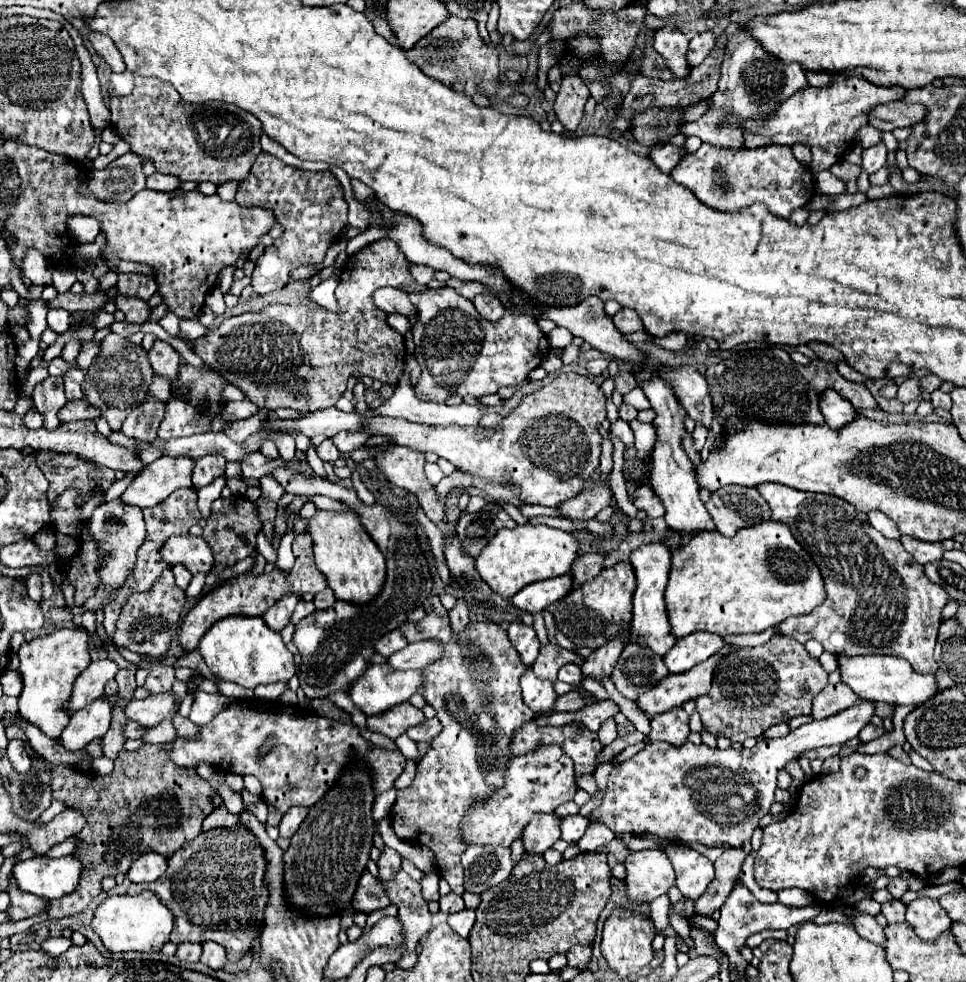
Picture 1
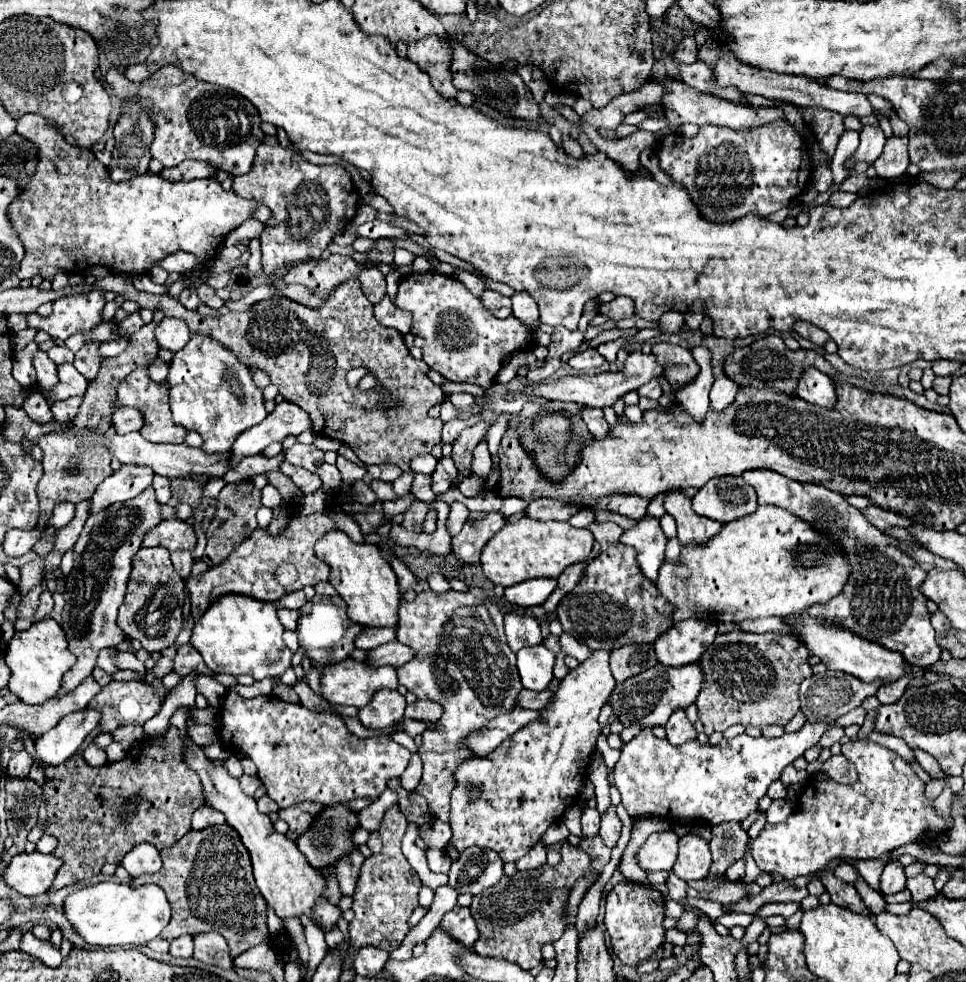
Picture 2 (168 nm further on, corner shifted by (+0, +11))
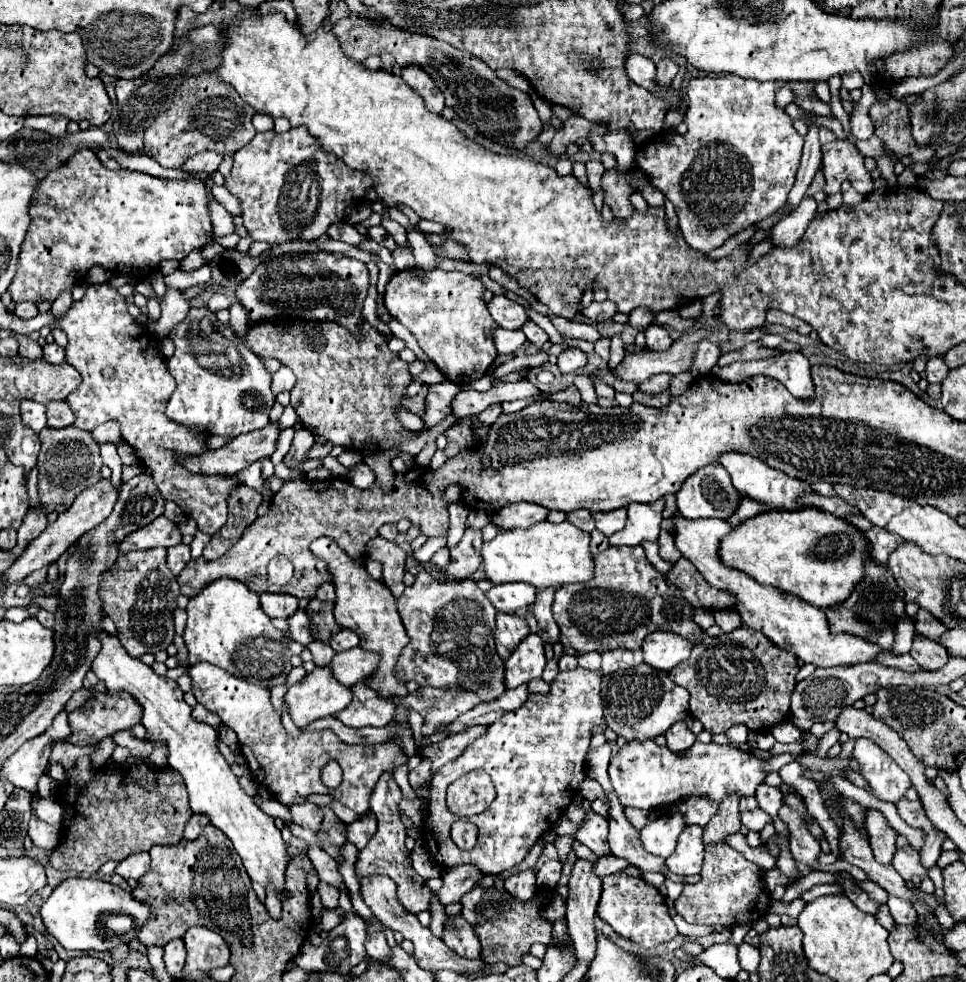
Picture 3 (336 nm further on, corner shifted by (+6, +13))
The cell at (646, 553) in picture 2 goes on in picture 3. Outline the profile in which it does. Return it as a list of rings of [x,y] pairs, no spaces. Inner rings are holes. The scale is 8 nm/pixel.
[[[664,498],[650,504],[630,504],[626,528],[610,536],[612,546],[636,546],[644,540],[658,540],[664,512]]]

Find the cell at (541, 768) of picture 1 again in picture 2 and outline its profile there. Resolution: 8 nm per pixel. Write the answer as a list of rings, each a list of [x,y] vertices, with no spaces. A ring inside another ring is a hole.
[[[594,650],[588,660],[570,670],[562,680],[552,704],[540,710],[538,722],[504,740],[488,756],[474,756],[460,764],[456,788],[450,796],[450,846],[458,852],[470,846],[492,848],[504,862],[518,860],[576,802],[580,784],[586,780],[590,754],[602,730],[598,724],[600,708],[616,686],[608,658],[608,650]],[[474,790],[478,798],[470,800]]]

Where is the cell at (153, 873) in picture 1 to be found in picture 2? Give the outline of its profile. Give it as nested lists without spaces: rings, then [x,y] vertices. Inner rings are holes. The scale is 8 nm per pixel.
[[[142,842],[136,848],[132,848],[124,860],[122,866],[128,870],[128,874],[132,878],[140,876],[140,874],[154,874],[162,868],[162,860],[160,860],[160,852],[156,846]]]

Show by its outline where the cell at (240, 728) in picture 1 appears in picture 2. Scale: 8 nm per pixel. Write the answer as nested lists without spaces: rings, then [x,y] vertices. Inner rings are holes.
[[[234,690],[226,692],[218,736],[226,750],[238,750],[242,756],[252,758],[258,768],[258,778],[266,786],[266,794],[280,808],[302,800],[320,804],[362,796],[376,800],[392,778],[404,774],[410,760],[410,750],[388,736],[354,736],[338,714],[314,712],[276,696],[256,696],[248,700]]]

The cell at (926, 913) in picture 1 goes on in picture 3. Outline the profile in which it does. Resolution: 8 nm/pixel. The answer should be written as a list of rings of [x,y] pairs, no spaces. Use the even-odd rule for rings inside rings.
[[[896,848],[896,854],[892,858],[892,866],[898,870],[898,874],[902,874],[904,880],[914,880],[914,876],[918,880],[922,880],[926,876],[926,868],[920,864],[920,854],[912,848]]]

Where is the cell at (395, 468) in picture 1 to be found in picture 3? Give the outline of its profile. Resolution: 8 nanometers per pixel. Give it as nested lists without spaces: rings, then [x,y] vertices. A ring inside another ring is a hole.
[[[286,320],[286,322],[262,322],[262,326],[250,326],[244,340],[260,358],[278,358],[284,366],[288,366],[298,382],[290,390],[290,406],[296,408],[304,428],[312,434],[322,436],[326,442],[334,446],[344,446],[350,450],[370,448],[380,440],[398,440],[406,430],[394,416],[394,408],[400,406],[402,394],[410,384],[408,364],[402,362],[394,352],[388,350],[386,340],[364,320],[364,340],[352,338],[352,334],[338,326],[336,322],[302,322],[302,320]]]

